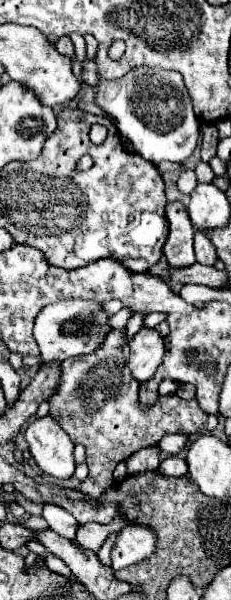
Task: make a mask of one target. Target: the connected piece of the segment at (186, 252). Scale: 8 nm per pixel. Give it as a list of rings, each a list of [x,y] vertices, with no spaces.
[[[169,201],[165,205],[165,217],[169,223],[169,237],[163,247],[163,253],[171,267],[187,267],[195,263],[193,255],[193,235],[195,227],[189,219],[189,213],[181,201]]]

